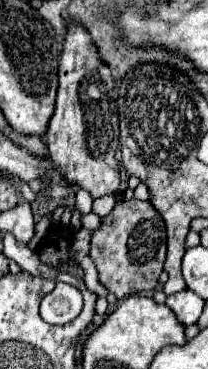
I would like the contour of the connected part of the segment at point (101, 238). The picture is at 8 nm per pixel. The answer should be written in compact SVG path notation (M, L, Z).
M136 198L118 200L108 216L100 220L100 226L92 232L90 258L98 268L100 282L118 298L130 294L154 290L166 258L166 226L162 216L150 202Z

